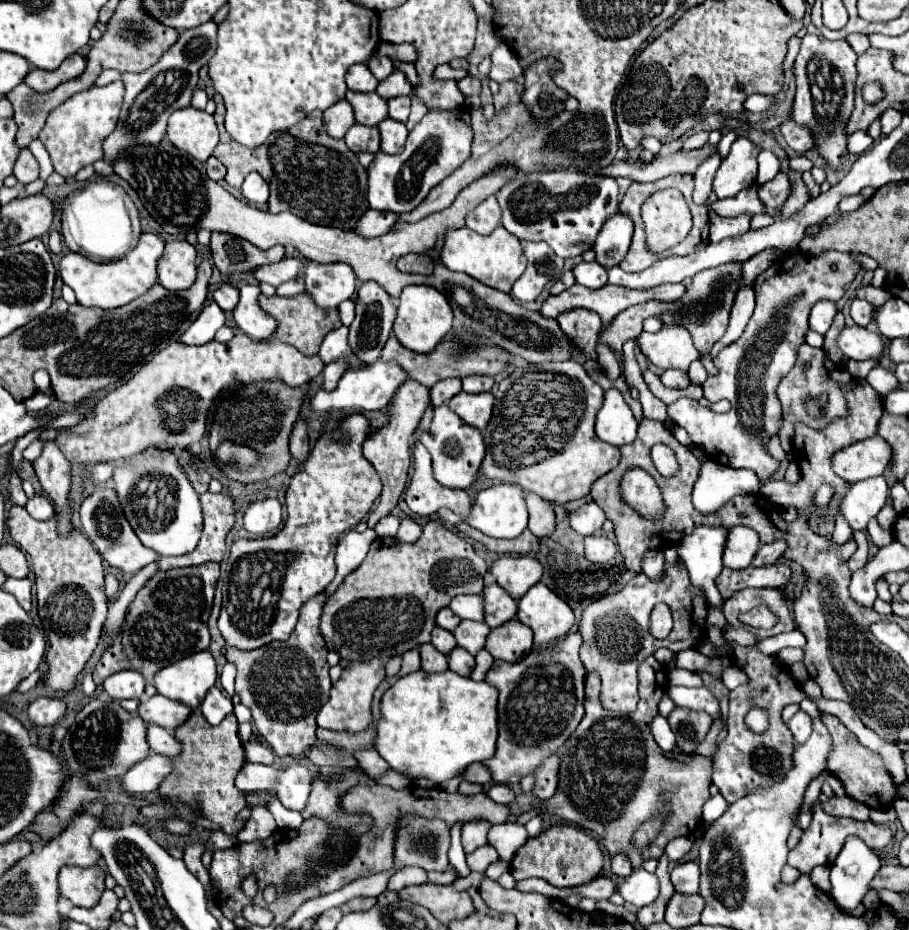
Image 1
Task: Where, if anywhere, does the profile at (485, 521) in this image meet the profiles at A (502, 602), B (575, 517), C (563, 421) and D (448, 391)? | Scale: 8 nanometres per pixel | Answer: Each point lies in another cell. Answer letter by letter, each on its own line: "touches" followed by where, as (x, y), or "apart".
A: apart
B: apart
C: touches (512, 484)
D: apart

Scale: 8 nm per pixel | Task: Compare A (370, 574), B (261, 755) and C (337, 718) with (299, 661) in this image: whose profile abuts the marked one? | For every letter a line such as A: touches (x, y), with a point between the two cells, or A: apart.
A: touches (319, 625)
B: touches (272, 750)
C: touches (322, 705)

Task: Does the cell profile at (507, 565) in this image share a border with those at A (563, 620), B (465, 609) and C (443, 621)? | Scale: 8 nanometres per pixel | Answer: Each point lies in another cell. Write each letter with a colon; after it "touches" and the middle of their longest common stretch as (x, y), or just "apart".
A: touches (528, 590)
B: apart
C: apart

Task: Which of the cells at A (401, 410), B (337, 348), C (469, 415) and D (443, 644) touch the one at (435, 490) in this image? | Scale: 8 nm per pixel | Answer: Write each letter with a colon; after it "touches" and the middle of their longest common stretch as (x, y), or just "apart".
A: touches (409, 447)
B: apart
C: apart
D: apart

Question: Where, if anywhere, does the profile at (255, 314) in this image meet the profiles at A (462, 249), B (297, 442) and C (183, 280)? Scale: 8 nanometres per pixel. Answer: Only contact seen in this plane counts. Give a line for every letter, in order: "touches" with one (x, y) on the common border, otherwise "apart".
A: apart
B: apart
C: apart

